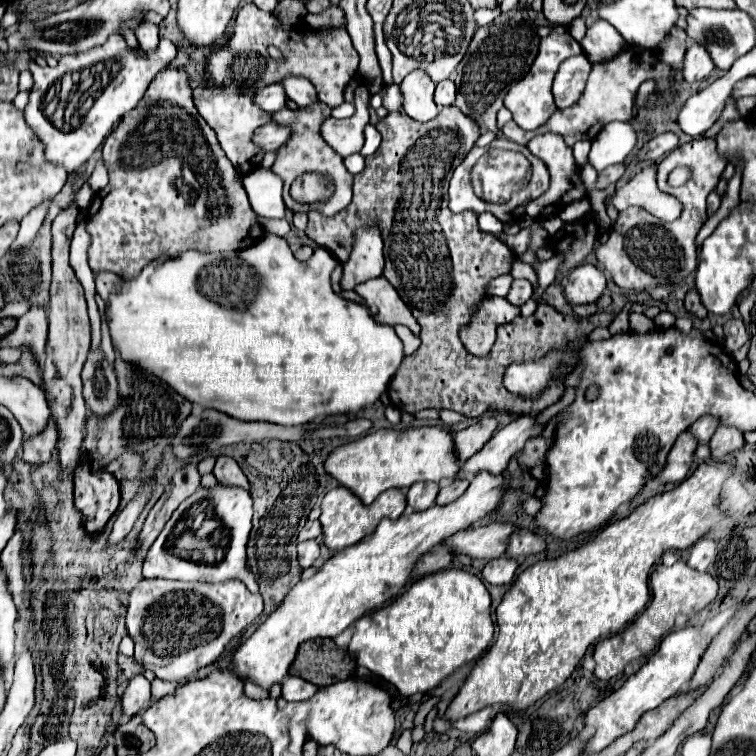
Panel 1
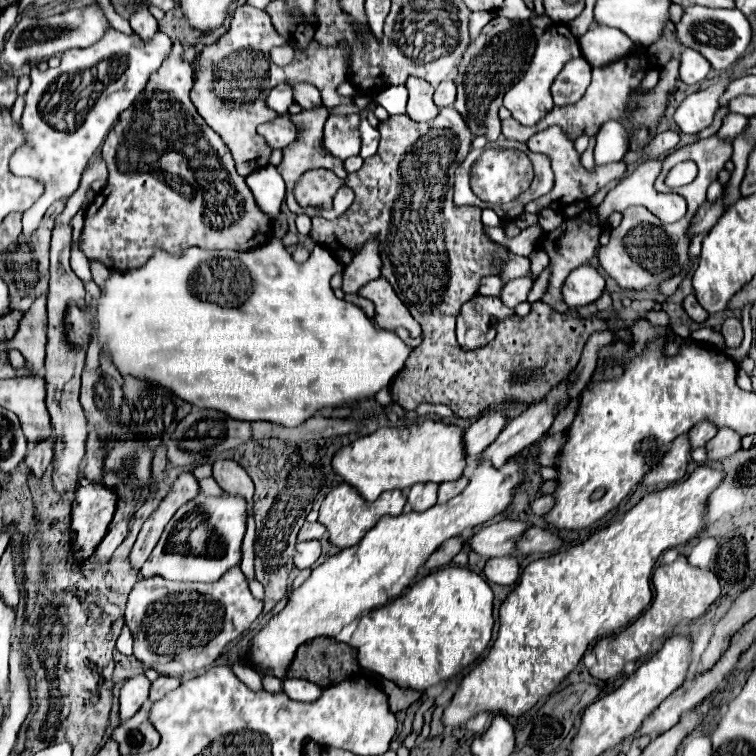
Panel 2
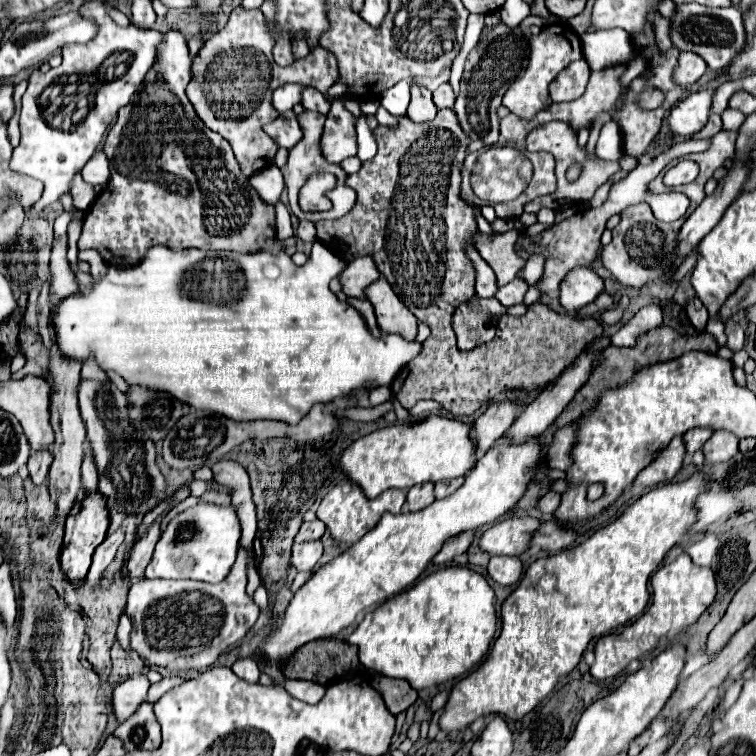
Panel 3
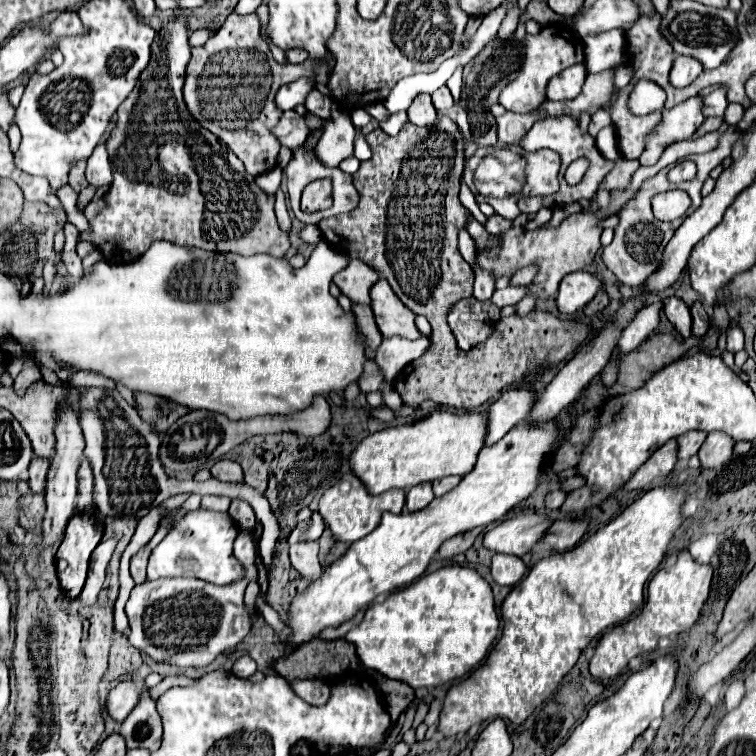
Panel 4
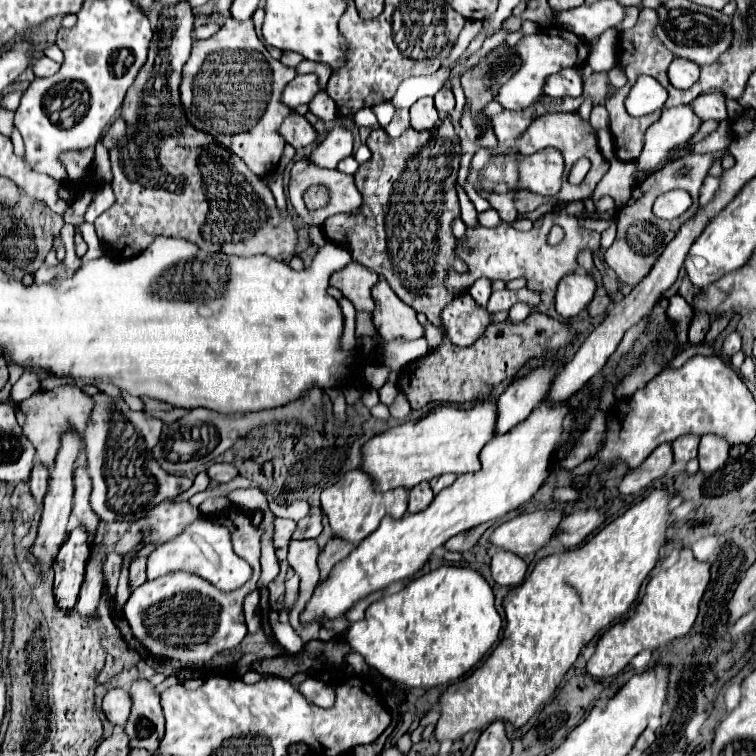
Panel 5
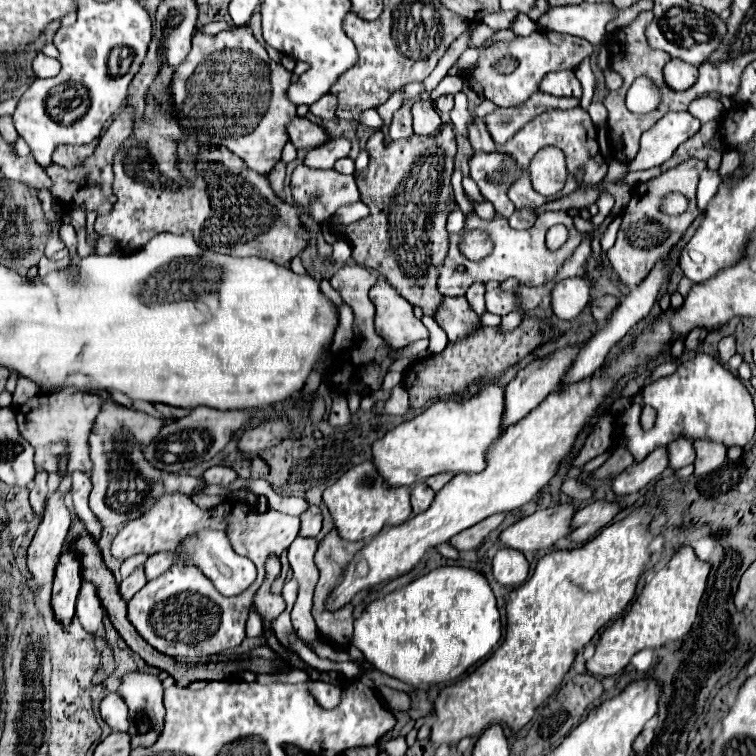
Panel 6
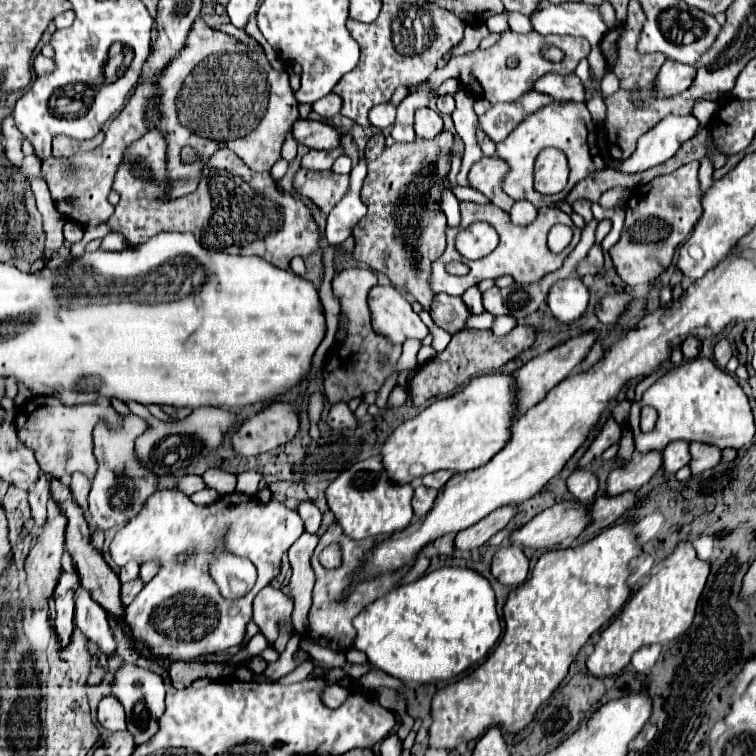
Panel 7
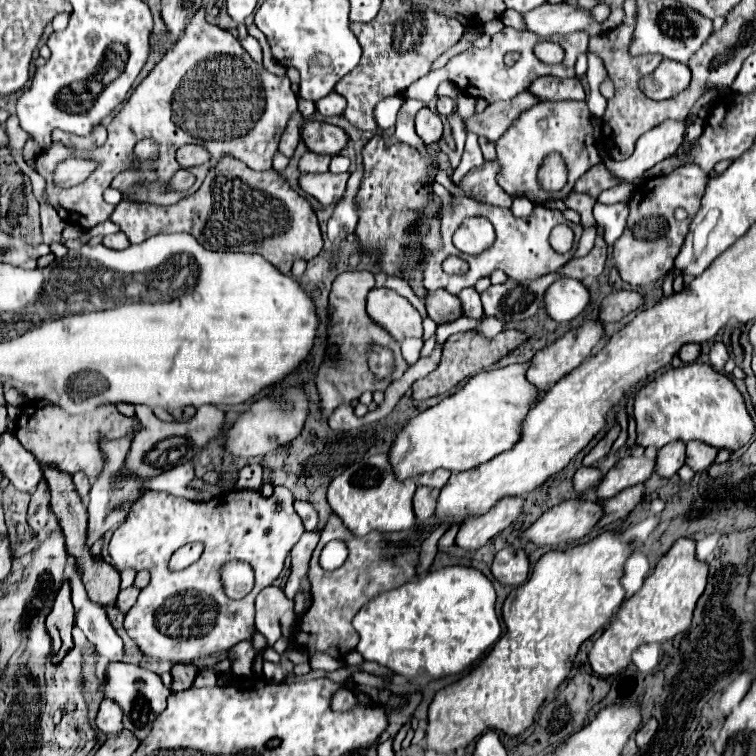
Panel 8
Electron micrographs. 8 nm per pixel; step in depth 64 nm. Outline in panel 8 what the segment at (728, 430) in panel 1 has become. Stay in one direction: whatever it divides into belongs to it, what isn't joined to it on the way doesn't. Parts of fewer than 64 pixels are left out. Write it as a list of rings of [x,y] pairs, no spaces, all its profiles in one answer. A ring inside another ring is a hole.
[[[698,440],[686,442],[686,466],[690,466],[696,472],[714,464],[716,454],[718,454],[718,450],[704,442],[698,442]]]

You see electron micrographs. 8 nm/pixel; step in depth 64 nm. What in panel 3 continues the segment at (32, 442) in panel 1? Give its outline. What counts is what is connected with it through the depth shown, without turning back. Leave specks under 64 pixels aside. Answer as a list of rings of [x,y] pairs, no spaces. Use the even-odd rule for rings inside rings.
[[[40,450],[40,452],[34,452],[30,456],[28,470],[30,470],[30,478],[32,478],[32,482],[36,486],[40,486],[46,480],[50,464],[52,464],[52,454],[48,450]]]

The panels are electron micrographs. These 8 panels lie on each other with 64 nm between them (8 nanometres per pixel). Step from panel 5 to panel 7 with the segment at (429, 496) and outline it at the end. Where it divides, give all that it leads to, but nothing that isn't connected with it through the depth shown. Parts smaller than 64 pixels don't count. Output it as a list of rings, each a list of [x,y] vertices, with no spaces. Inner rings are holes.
[[[418,486],[414,490],[414,498],[412,498],[412,506],[414,506],[414,516],[422,518],[424,514],[430,512],[430,508],[434,506],[434,500],[438,496],[438,490],[426,490],[426,486]]]

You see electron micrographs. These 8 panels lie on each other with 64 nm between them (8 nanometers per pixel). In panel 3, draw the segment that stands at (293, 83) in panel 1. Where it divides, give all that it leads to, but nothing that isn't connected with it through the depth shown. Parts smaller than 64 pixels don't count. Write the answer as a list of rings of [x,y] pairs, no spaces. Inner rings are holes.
[[[306,88],[302,94],[302,104],[306,110],[310,112],[320,112],[320,114],[328,114],[330,110],[330,102],[324,98],[322,92],[318,92],[316,88]]]

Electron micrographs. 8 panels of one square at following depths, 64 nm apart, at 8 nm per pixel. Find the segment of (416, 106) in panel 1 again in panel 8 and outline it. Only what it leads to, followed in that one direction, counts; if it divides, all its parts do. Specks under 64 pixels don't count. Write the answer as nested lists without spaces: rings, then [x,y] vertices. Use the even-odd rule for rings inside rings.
[[[428,108],[418,110],[416,114],[416,132],[424,140],[424,144],[434,144],[442,138],[442,120],[438,114]]]

